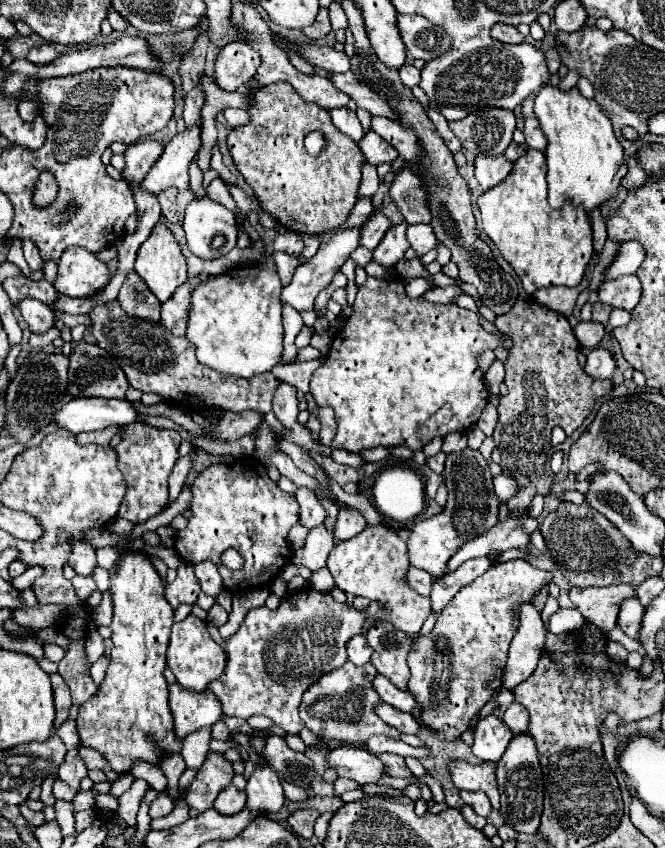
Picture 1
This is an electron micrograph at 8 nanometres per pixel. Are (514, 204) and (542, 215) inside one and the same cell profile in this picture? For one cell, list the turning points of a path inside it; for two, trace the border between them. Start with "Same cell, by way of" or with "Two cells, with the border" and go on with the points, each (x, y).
Same cell, by way of (527, 208)

